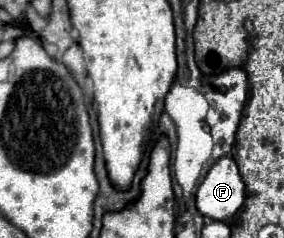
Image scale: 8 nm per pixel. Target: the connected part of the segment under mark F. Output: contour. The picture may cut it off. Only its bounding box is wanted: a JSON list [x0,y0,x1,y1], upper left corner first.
[196,157,246,221]

